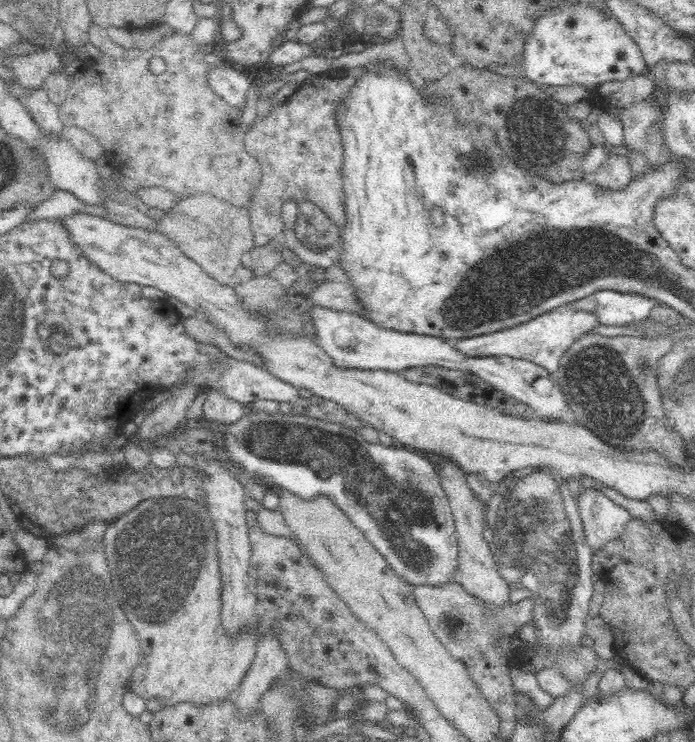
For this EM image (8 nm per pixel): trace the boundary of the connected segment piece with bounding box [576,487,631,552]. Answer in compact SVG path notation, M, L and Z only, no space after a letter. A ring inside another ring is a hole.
M582 489L576 505L586 540L595 552L607 542L618 539L631 516L624 507L608 499L603 491Z

